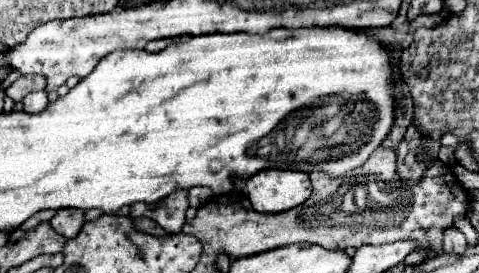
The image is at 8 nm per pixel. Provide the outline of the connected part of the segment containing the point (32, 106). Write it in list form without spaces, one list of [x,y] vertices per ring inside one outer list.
[[[42,90],[42,92],[32,92],[32,94],[24,96],[22,104],[24,104],[24,110],[30,112],[30,114],[42,112],[42,110],[48,106],[48,94],[46,94],[46,90]]]

